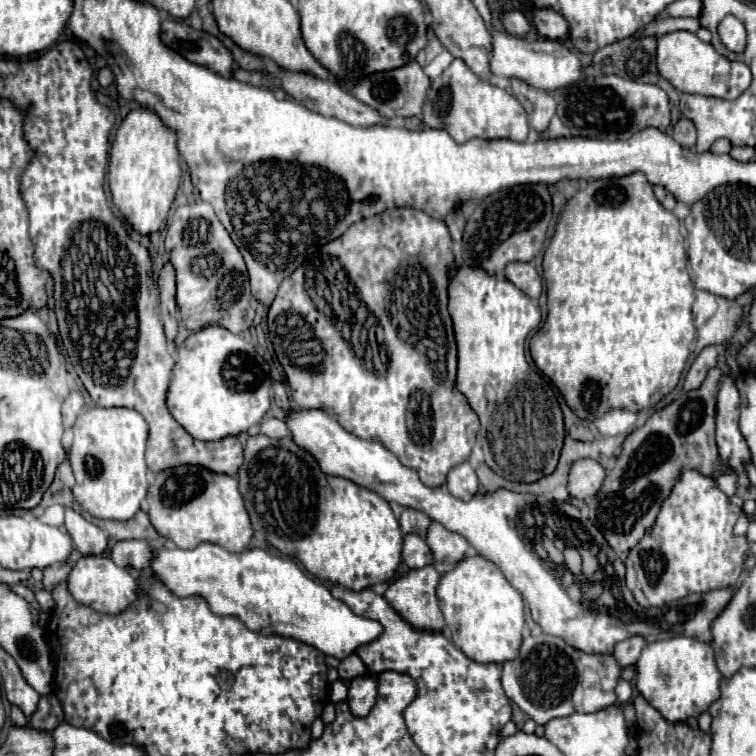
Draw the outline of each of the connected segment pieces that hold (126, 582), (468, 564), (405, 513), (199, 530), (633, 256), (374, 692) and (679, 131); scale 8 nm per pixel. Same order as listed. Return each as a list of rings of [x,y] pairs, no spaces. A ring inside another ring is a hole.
[[[82,556],[72,566],[66,582],[68,582],[68,592],[74,596],[76,602],[92,606],[96,612],[104,614],[118,614],[124,608],[128,608],[134,602],[138,588],[138,578],[126,568],[116,566],[110,556]]]
[[[480,554],[464,556],[450,572],[442,574],[436,596],[452,642],[470,660],[502,664],[518,656],[524,628],[524,602],[494,562]]]
[[[404,508],[398,522],[400,522],[400,528],[402,528],[404,534],[412,534],[414,532],[414,534],[418,534],[418,536],[424,538],[432,520],[424,512],[420,512],[420,510]]]
[[[178,466],[178,468],[168,468],[162,470],[154,476],[152,486],[148,488],[148,516],[152,526],[156,528],[156,532],[168,540],[172,540],[178,548],[196,548],[202,542],[210,542],[210,544],[218,544],[222,548],[226,548],[228,552],[242,552],[248,548],[250,538],[252,538],[252,526],[250,526],[250,518],[248,512],[244,508],[242,496],[238,492],[238,480],[226,474],[216,474],[210,472],[208,468],[200,468],[200,466]]]
[[[634,172],[622,178],[608,178],[608,180],[590,180],[584,190],[580,190],[574,198],[566,202],[566,208],[556,224],[556,232],[552,236],[550,246],[544,252],[544,278],[548,288],[548,318],[544,326],[532,336],[530,340],[530,354],[538,370],[548,376],[556,388],[562,392],[566,404],[572,408],[576,416],[582,420],[596,420],[612,408],[622,408],[630,412],[640,412],[644,408],[652,408],[660,402],[662,396],[672,392],[680,380],[680,374],[686,366],[690,344],[696,338],[696,326],[692,316],[694,304],[694,284],[686,270],[686,250],[684,250],[684,236],[680,234],[678,218],[666,210],[654,196],[652,184],[646,180],[642,172]]]
[[[370,674],[352,678],[348,690],[348,706],[354,716],[366,716],[378,696],[378,682]]]
[[[682,116],[682,118],[676,122],[672,136],[674,136],[674,140],[676,140],[678,144],[682,144],[682,146],[694,146],[694,144],[696,144],[696,128],[694,128],[692,120],[688,120],[688,118]]]

